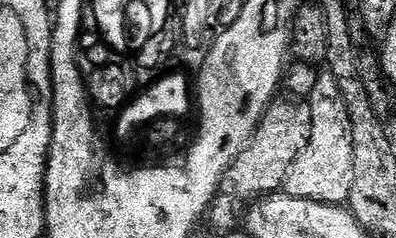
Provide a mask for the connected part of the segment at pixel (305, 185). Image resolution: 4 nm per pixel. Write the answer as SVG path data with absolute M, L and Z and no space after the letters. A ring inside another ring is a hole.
M328 71L320 72L318 82L314 82L312 95L307 97L306 102L312 111L310 142L306 142L306 150L302 150L294 166L290 166L283 191L289 192L294 198L343 205L354 178L354 146L350 138L350 114L346 114L346 102L342 102L338 82L334 82Z

